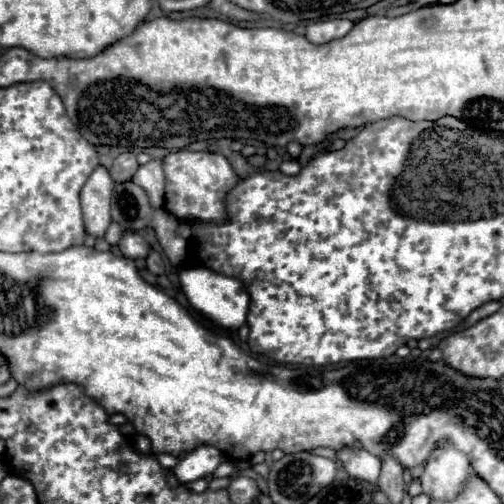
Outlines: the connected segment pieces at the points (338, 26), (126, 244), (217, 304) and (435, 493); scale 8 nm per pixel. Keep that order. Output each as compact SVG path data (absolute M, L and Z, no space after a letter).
M327 20L327 22L313 22L307 26L307 40L313 44L325 44L335 38L343 38L351 30L353 22L349 20Z
M123 230L121 240L117 244L123 252L125 258L145 258L149 254L149 244L145 242L145 238L139 232L133 230Z
M185 268L179 274L179 282L181 282L181 290L187 296L191 308L203 314L215 326L225 328L225 330L237 330L239 326L245 324L249 298L247 298L247 292L243 290L243 284L237 278L215 274L209 268Z
M439 440L423 466L421 486L429 498L455 498L469 474L469 458L447 440Z

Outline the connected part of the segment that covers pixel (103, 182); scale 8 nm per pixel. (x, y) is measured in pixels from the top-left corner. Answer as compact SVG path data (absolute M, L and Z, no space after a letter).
M97 166L91 176L87 178L85 186L81 188L81 208L83 208L83 220L85 230L93 238L101 238L111 224L109 204L113 194L115 182L109 176L109 170L105 166Z

